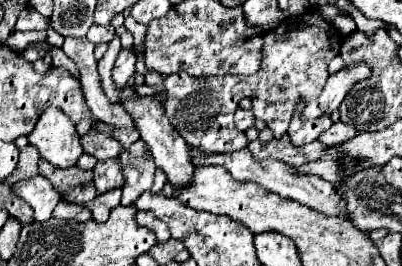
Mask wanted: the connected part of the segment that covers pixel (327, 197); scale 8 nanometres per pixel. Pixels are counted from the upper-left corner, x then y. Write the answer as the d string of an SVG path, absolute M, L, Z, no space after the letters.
M247 147L239 149L239 151L233 151L231 155L213 155L213 153L201 153L199 149L191 149L193 153L193 165L223 165L237 181L245 183L245 181L253 181L261 187L265 187L267 191L275 191L277 195L283 195L283 197L289 197L289 199L295 199L299 203L305 203L307 207L323 213L323 215L329 215L329 217L341 217L341 219L347 219L347 221L353 221L351 215L347 213L347 201L343 201L343 197L335 191L335 187L317 177L317 175L301 175L301 173L293 173L293 167L287 165L287 163L279 163L275 159L265 159L265 161L255 161L253 155L249 153Z

